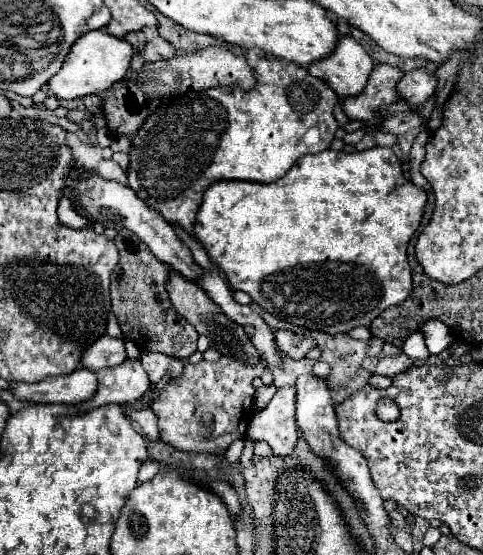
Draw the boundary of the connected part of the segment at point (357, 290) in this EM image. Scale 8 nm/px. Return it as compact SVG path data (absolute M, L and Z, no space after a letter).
M370 148L364 152L354 152L346 154L343 151L324 150L318 154L306 154L302 156L280 180L272 184L258 184L258 182L236 182L236 180L222 180L212 184L204 192L204 202L198 210L194 232L198 242L206 248L208 256L212 262L222 268L226 274L228 282L244 290L246 294L252 296L256 304L260 304L264 310L274 314L280 320L286 320L296 326L306 326L308 330L320 330L326 334L346 334L356 326L366 326L370 328L372 320L384 312L384 308L392 304L402 304L410 292L412 292L412 274L410 274L410 264L406 258L406 246L412 234L418 230L424 206L426 206L426 192L418 186L414 186L410 180L404 178L402 164L396 158L396 154L390 148Z

